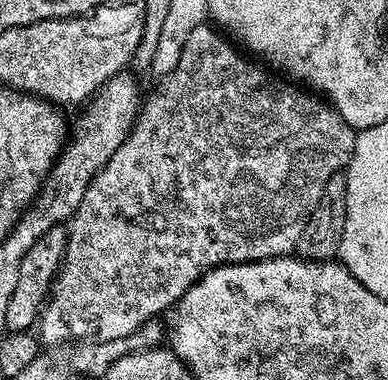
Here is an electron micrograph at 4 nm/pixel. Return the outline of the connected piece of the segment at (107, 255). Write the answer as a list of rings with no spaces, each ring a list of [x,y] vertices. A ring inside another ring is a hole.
[[[209,24],[196,27],[196,31],[192,31],[192,35],[184,43],[184,55],[180,55],[180,63],[176,63],[176,71],[161,78],[159,85],[162,86],[147,101],[145,98],[130,134],[124,139],[124,143],[120,143],[120,147],[116,147],[116,155],[108,159],[108,163],[96,175],[96,179],[92,179],[88,191],[84,191],[80,207],[68,222],[66,258],[62,261],[62,268],[36,326],[37,336],[43,346],[58,347],[75,339],[93,338],[96,342],[124,339],[141,329],[146,322],[157,318],[157,313],[165,314],[177,305],[182,296],[209,269],[214,269],[217,265],[239,265],[293,254],[314,208],[324,195],[325,183],[332,175],[343,172],[350,164],[356,131],[348,123],[344,123],[344,119],[334,110],[333,105],[305,88],[295,87],[277,76],[269,77],[261,64],[255,63],[249,56],[241,57],[221,36],[226,38]]]

